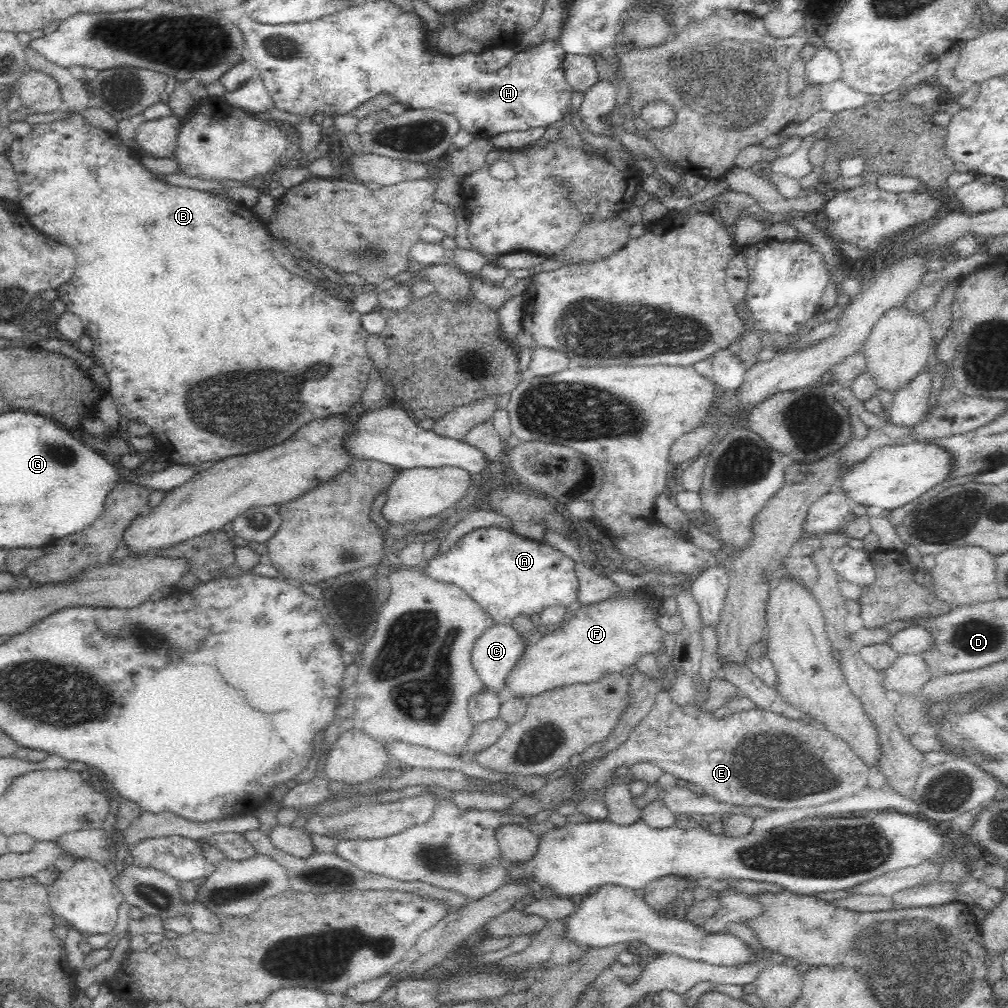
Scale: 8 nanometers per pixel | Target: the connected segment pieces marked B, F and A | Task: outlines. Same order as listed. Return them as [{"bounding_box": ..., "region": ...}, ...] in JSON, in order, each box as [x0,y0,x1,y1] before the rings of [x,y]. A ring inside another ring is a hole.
[{"bounding_box":[6,111,372,466],"region":[[[67,111],[64,118],[50,123],[32,123],[30,128],[30,132],[24,136],[15,135],[6,151],[19,182],[19,195],[15,204],[34,229],[68,246],[74,256],[78,256],[77,271],[73,278],[55,290],[58,300],[66,305],[66,310],[84,323],[85,335],[94,342],[95,362],[105,370],[109,379],[108,393],[113,396],[125,422],[146,424],[154,434],[164,432],[168,444],[182,456],[182,464],[198,466],[280,444],[290,438],[302,424],[347,413],[358,402],[362,391],[367,387],[372,370],[366,351],[369,335],[360,323],[361,315],[351,304],[333,298],[280,266],[280,262],[272,254],[271,236],[266,230],[265,222],[254,215],[250,208],[242,203],[234,204],[234,201],[219,192],[180,187],[159,180],[154,172],[132,156],[130,148],[122,145],[115,133],[90,125],[82,113]]]},{"bounding_box":[505,587,665,699],"region":[[[618,587],[620,590],[614,596],[602,602],[581,605],[554,629],[542,631],[534,642],[525,647],[523,655],[508,673],[505,686],[508,686],[514,695],[529,699],[554,688],[591,683],[607,674],[620,673],[622,670],[632,671],[636,668],[639,658],[646,654],[660,657],[664,651],[665,633],[659,628],[655,618],[657,610],[661,608],[662,598],[650,593],[646,587],[634,590]]]},{"bounding_box":[420,526,578,625],"region":[[[494,526],[476,528],[465,534],[462,538],[460,538],[451,548],[449,548],[448,552],[444,552],[440,554],[439,552],[433,556],[433,558],[429,562],[425,562],[422,566],[420,566],[420,573],[426,573],[428,577],[452,584],[455,587],[462,589],[462,591],[466,592],[466,595],[472,597],[490,617],[492,617],[492,623],[494,625],[510,625],[513,621],[513,618],[520,615],[528,615],[538,614],[542,612],[544,608],[548,608],[554,605],[566,607],[568,604],[572,604],[573,601],[576,601],[576,594],[578,590],[578,579],[574,574],[575,562],[572,558],[568,558],[568,556],[564,556],[561,551],[555,549],[551,545],[548,545],[541,541],[530,540],[528,538],[521,537],[520,535],[514,534],[512,531],[508,531],[507,529],[502,529]]]}]

